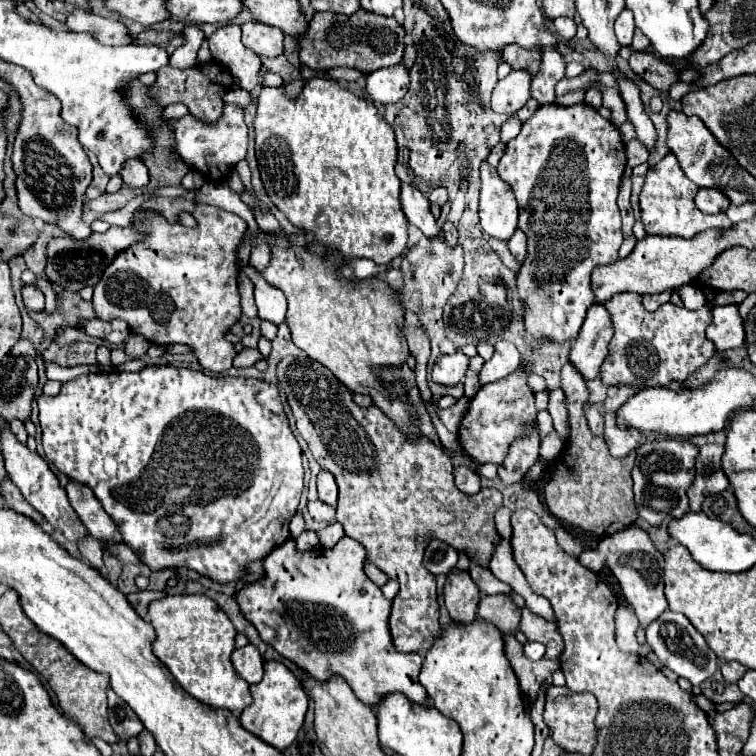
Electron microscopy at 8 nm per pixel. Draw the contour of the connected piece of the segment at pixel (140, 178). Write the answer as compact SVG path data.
M130 158L124 162L120 176L124 180L124 184L128 184L130 188L144 188L148 184L148 168L144 166L144 162L140 158Z

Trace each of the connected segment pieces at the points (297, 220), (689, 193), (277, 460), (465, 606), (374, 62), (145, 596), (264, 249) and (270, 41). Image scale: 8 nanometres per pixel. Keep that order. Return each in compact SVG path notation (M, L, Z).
M310 78L296 100L284 96L282 86L262 88L256 100L254 150L264 188L276 208L316 242L340 252L344 258L370 258L390 264L408 244L408 220L400 208L400 180L394 172L396 138L390 124L370 100L354 96L336 80Z
M672 152L666 154L654 168L650 168L646 174L646 184L640 192L640 210L642 210L642 222L646 228L646 234L692 236L706 228L732 228L734 224L728 220L726 214L708 216L694 206L696 190L698 190L696 184L692 184L684 176L684 172L680 172L678 160Z
M146 366L140 372L108 372L108 374L86 374L76 380L64 382L56 398L40 396L40 426L42 426L42 446L46 458L64 472L70 480L88 486L94 496L100 500L102 508L112 516L124 542L140 552L142 562L152 570L162 568L188 568L194 570L218 584L236 582L244 576L244 566L248 562L266 558L274 548L284 544L290 538L290 518L296 514L296 506L302 494L302 450L288 426L284 406L280 402L280 392L276 384L258 380L258 378L230 378L230 376L208 376L204 372L174 368L174 366Z
M452 568L448 572L446 584L444 584L444 598L446 598L446 608L450 612L450 618L454 622L472 622L476 618L476 608L480 602L480 590L472 582L470 574Z
M362 8L352 16L334 12L316 12L314 18L310 20L308 34L300 40L300 60L312 70L348 66L358 68L364 74L370 74L378 68L402 62L402 54L404 54L404 28L396 22L396 18L380 16Z
M140 590L140 592L132 592L128 594L128 602L132 604L132 608L142 616L148 618L148 604L156 598L164 598L164 592L148 592L148 590Z
M258 244L252 248L250 266L254 266L256 272L264 272L264 268L268 266L268 246L266 244Z
M262 22L242 24L242 40L244 46L252 48L258 56L276 58L284 52L284 34L280 32L280 28Z

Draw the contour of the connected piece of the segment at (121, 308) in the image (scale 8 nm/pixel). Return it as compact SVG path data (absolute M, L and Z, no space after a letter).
M206 204L196 206L194 218L198 220L198 228L186 228L180 224L168 224L160 214L152 210L138 210L134 214L134 222L140 220L140 228L144 228L146 238L140 240L140 244L134 244L134 248L120 252L120 256L116 256L116 260L106 268L104 276L94 286L92 306L98 318L120 318L130 326L132 332L142 334L158 346L186 344L192 348L192 354L198 358L198 362L202 362L202 368L224 372L232 366L236 356L234 344L226 340L226 334L242 316L236 286L236 246L244 236L246 222L232 212Z

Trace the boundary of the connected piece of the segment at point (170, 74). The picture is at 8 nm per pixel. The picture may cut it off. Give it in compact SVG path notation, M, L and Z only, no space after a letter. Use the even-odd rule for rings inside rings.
M218 62L185 70L174 68L168 64L159 69L156 74L156 84L152 86L152 96L162 106L168 106L168 104L174 104L174 102L182 102L182 104L186 104L190 108L192 116L196 116L198 120L204 120L204 122L216 122L222 116L222 106L224 106L222 94L232 88L232 76Z

